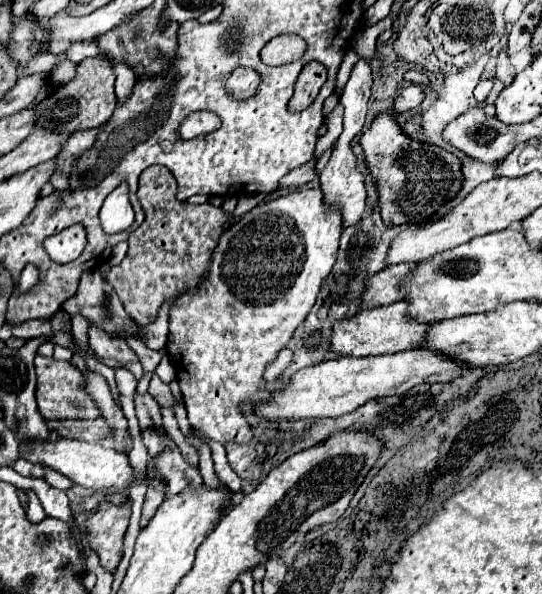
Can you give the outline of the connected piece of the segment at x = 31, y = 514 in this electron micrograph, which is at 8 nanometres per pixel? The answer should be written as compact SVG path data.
M26 490L26 494L28 494L28 512L26 512L28 514L28 520L32 524L38 524L38 522L42 522L46 518L46 514L44 514L44 510L40 506L38 496L34 492L30 492L30 490Z

